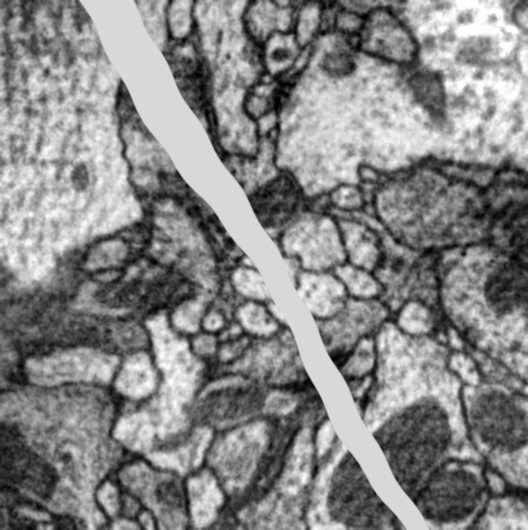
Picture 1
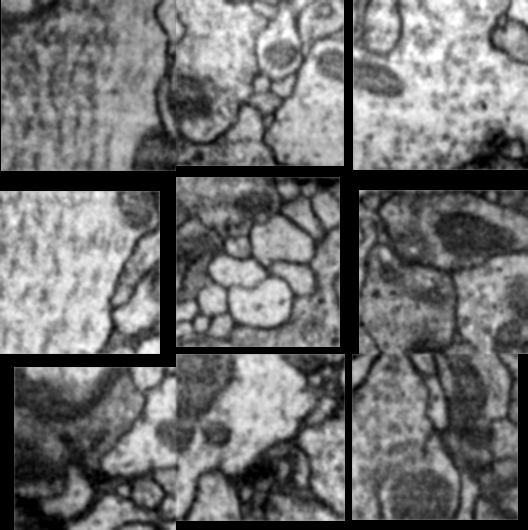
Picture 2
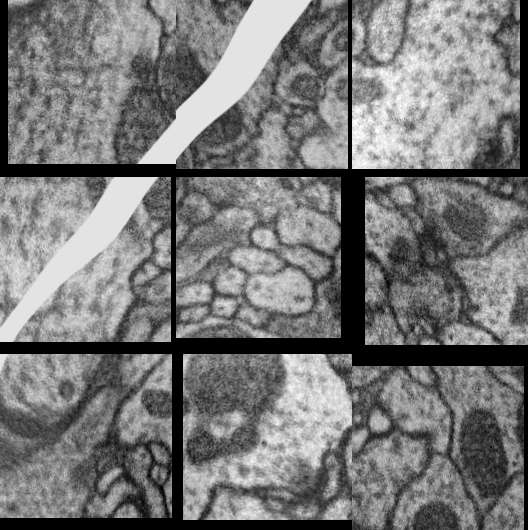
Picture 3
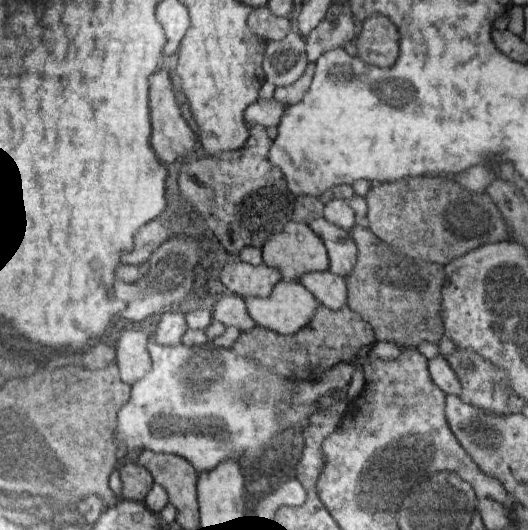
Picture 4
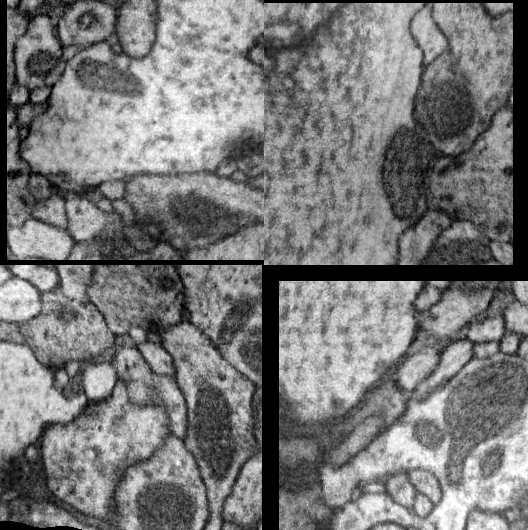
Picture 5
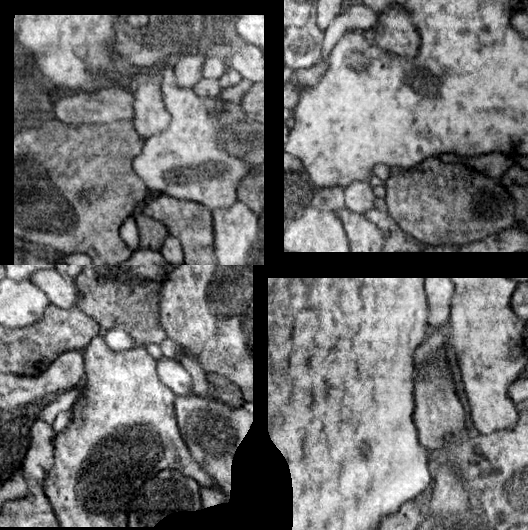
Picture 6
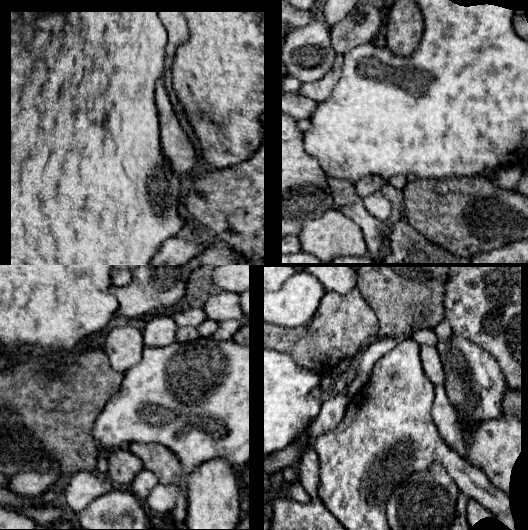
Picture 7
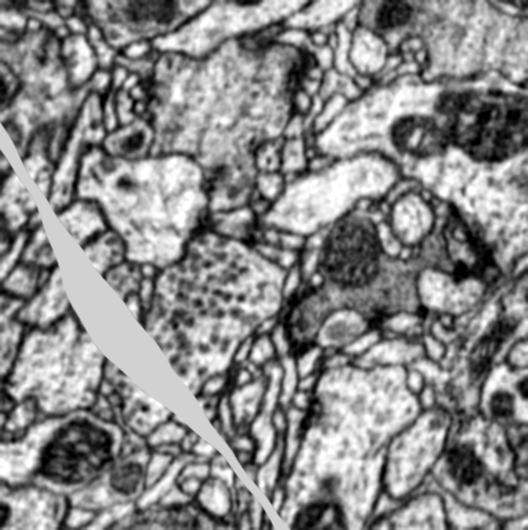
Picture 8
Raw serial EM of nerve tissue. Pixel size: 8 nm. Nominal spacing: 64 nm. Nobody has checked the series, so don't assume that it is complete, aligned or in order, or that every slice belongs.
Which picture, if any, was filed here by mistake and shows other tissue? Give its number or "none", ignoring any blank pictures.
8

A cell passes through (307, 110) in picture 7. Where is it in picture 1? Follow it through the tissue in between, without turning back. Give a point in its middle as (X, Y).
(257, 106)

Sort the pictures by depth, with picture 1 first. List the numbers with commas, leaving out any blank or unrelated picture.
1, 6, 4, 7, 2, 5, 3

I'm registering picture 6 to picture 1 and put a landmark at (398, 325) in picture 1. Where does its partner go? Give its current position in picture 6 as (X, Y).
(109, 337)

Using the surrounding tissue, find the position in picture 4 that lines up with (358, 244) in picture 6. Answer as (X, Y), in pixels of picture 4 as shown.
(338, 258)

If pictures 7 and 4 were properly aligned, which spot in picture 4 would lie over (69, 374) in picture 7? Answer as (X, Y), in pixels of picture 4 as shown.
(78, 386)

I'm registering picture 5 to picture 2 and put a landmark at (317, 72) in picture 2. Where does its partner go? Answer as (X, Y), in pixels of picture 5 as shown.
(76, 80)

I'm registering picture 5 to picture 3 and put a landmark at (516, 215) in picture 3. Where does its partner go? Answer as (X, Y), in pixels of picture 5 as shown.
(250, 198)

